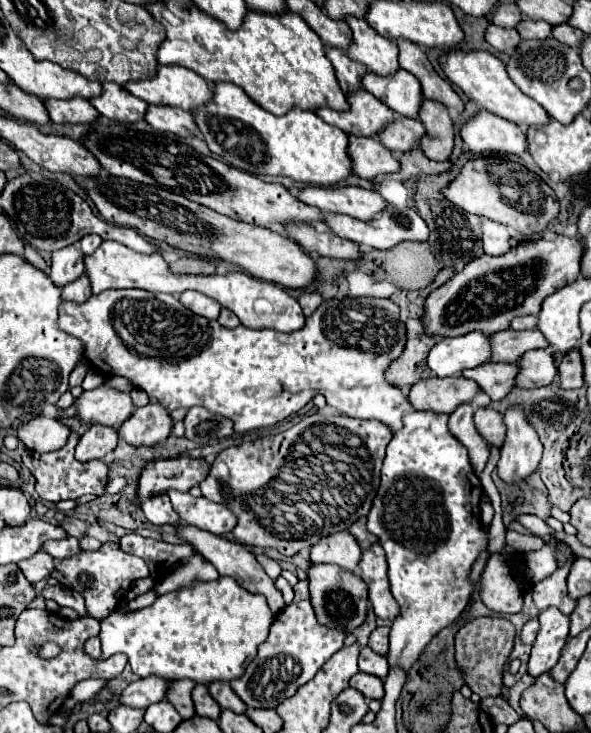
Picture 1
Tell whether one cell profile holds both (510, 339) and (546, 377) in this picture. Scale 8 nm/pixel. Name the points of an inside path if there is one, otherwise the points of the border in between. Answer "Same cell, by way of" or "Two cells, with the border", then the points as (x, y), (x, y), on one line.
Two cells, with the border (517, 363), (527, 352), (530, 352), (531, 350), (550, 348)

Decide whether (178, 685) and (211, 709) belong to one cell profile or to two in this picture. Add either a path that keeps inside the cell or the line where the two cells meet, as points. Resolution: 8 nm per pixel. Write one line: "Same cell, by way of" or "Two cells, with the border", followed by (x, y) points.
Two cells, with the border (196, 715), (195, 705), (192, 699), (192, 693), (193, 690), (198, 686), (198, 684)

